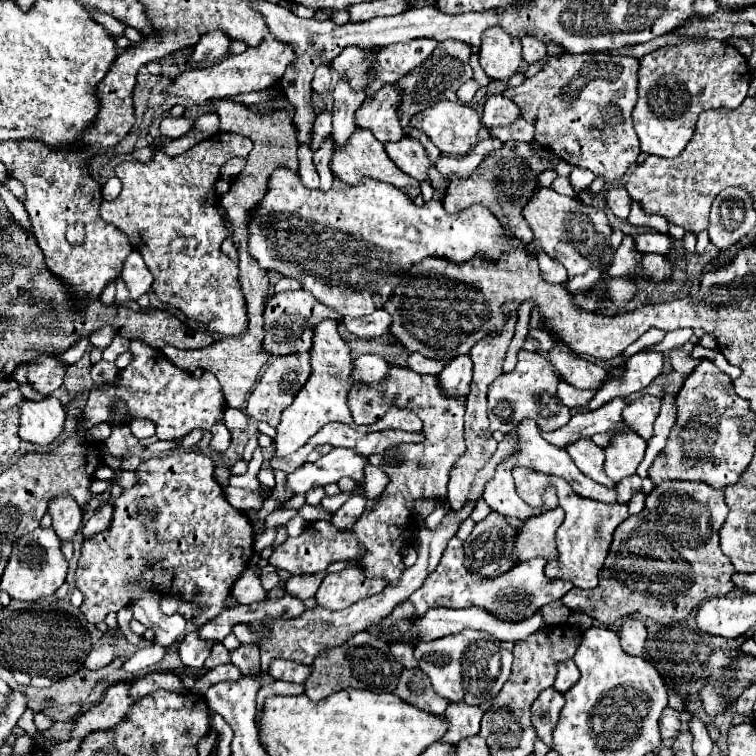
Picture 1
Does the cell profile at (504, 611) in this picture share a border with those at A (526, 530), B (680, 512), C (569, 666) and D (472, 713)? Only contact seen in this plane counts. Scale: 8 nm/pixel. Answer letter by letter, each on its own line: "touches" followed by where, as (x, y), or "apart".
A: touches (532, 558)
B: touches (567, 591)
C: apart
D: apart

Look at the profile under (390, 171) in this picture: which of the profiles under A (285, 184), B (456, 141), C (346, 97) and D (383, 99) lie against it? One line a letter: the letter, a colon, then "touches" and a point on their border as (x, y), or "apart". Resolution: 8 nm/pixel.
A: touches (380, 181)
B: apart
C: touches (347, 139)
D: touches (372, 133)

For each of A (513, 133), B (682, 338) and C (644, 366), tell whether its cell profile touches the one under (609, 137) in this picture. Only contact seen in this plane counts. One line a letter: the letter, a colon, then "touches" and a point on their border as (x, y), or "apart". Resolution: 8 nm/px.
A: touches (532, 123)
B: apart
C: apart

